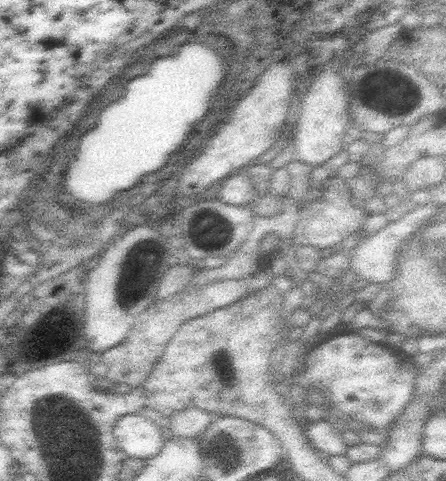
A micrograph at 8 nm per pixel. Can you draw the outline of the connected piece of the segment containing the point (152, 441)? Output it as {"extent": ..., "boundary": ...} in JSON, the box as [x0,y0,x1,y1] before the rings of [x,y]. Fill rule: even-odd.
{"extent":[114,414,164,460],"boundary":[[[140,414],[122,416],[114,428],[114,434],[120,442],[120,448],[128,456],[142,460],[151,460],[164,446],[160,428]]]}

